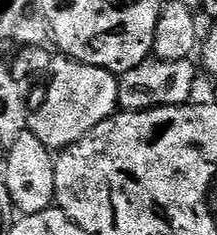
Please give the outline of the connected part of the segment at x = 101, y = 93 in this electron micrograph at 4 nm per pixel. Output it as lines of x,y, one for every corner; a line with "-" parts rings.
66,57
52,58
46,67
47,88
43,91
43,100
36,107
34,104
27,116
27,130
37,137
37,141
41,141
41,145
52,149
71,147
81,141
85,133
97,129
101,121
116,114
119,81
113,72

